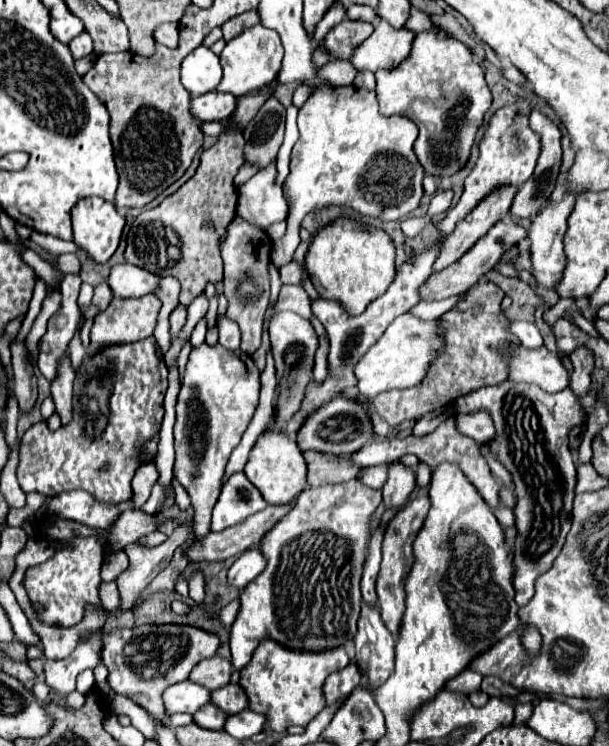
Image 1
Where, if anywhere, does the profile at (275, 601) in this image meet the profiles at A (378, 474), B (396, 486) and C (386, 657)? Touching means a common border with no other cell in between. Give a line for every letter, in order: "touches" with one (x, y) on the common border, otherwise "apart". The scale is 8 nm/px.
A: touches (367, 485)
B: touches (382, 495)
C: touches (358, 619)

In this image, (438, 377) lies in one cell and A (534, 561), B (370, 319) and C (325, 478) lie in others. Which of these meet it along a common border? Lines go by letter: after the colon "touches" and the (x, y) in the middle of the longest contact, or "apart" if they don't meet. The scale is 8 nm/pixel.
A: touches (476, 389)
B: apart
C: apart

